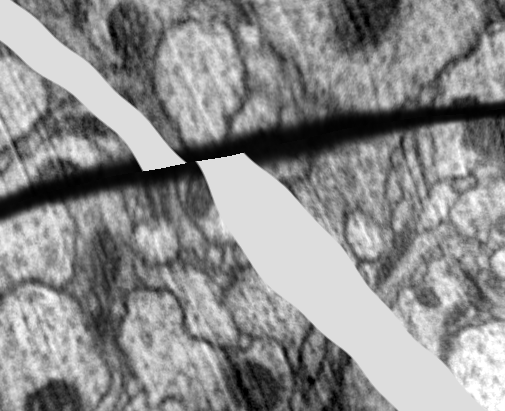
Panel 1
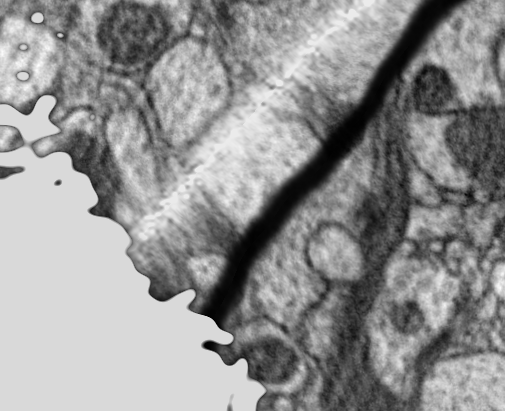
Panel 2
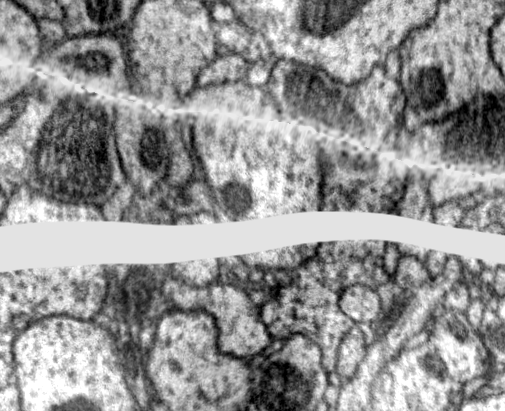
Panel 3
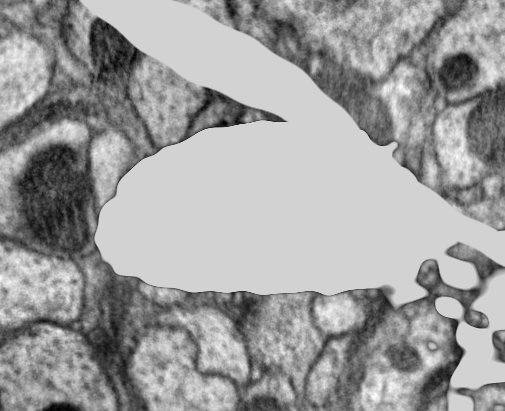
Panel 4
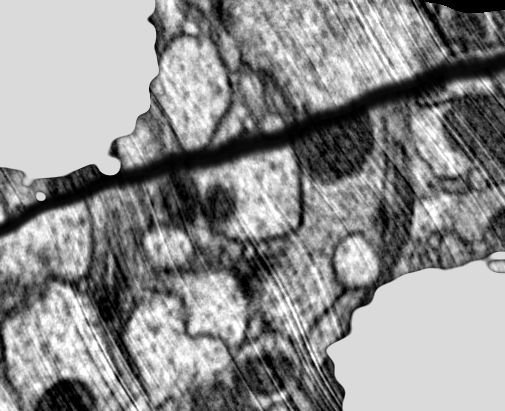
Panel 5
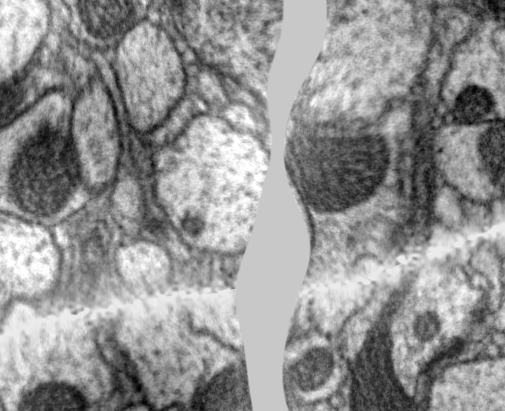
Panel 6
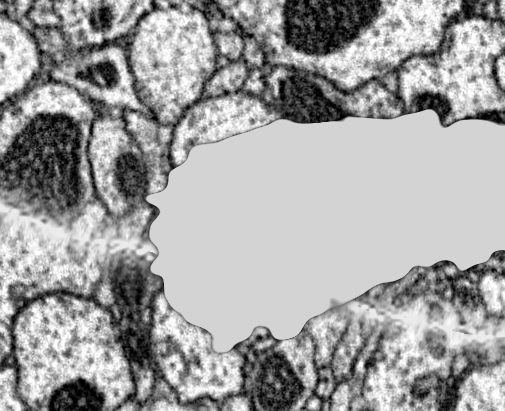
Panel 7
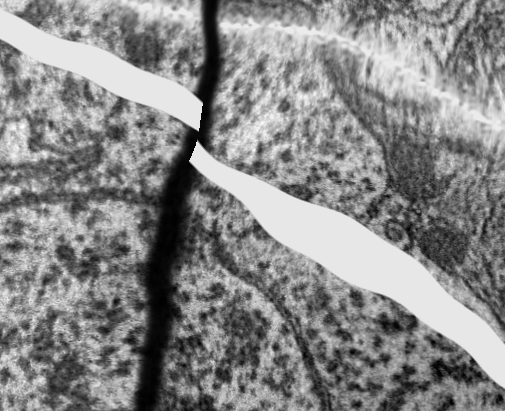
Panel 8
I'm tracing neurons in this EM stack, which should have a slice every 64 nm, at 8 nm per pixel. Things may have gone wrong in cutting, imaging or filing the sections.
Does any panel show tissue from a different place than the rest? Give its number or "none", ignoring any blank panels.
8

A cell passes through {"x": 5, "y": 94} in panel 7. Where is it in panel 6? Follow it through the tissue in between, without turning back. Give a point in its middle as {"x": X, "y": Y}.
{"x": 16, "y": 18}

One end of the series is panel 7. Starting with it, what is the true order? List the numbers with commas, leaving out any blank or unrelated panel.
7, 3, 1, 4, 5, 2, 6

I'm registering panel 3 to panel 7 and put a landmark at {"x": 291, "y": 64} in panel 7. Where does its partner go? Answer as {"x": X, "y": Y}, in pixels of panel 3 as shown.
{"x": 298, "y": 52}

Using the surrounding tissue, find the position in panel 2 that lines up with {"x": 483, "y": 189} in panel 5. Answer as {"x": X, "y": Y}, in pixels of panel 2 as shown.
{"x": 487, "y": 202}

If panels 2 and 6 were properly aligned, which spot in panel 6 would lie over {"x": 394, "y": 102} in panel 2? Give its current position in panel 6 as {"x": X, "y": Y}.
{"x": 430, "y": 122}

